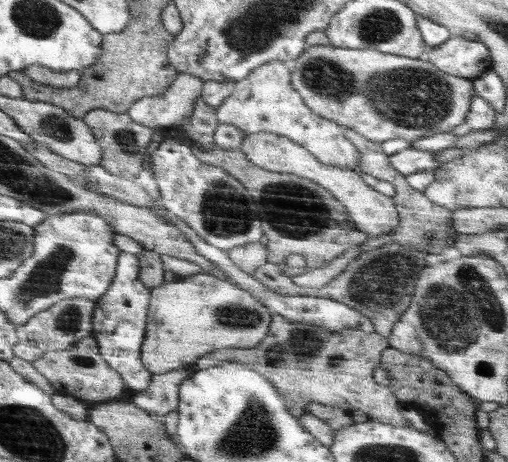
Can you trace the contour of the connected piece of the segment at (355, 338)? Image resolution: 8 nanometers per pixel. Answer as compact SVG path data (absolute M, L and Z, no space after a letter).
M282 315L272 316L272 327L268 336L260 344L249 349L217 350L206 354L197 362L200 370L206 370L213 366L224 364L225 362L237 362L254 369L257 373L264 375L282 394L286 406L294 416L306 414L306 406L311 401L316 404L325 404L332 408L340 408L348 413L352 410L361 410L370 416L370 419L383 423L390 423L392 426L410 425L398 412L397 395L389 386L378 386L372 380L374 368L380 364L380 354L382 350L388 348L388 340L384 335L376 331L367 333L358 329L344 329L341 331L329 331L308 323L290 321Z

